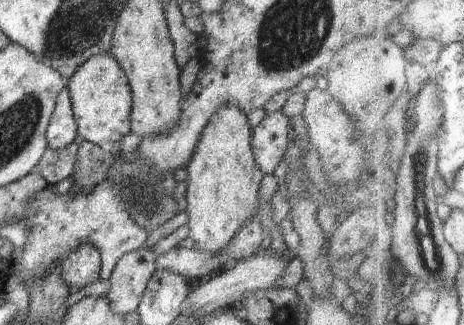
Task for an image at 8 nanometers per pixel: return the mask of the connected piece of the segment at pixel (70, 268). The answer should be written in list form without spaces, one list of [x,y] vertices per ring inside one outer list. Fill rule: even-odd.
[[[90,242],[66,254],[59,263],[62,279],[70,285],[86,285],[102,276],[102,256]]]

